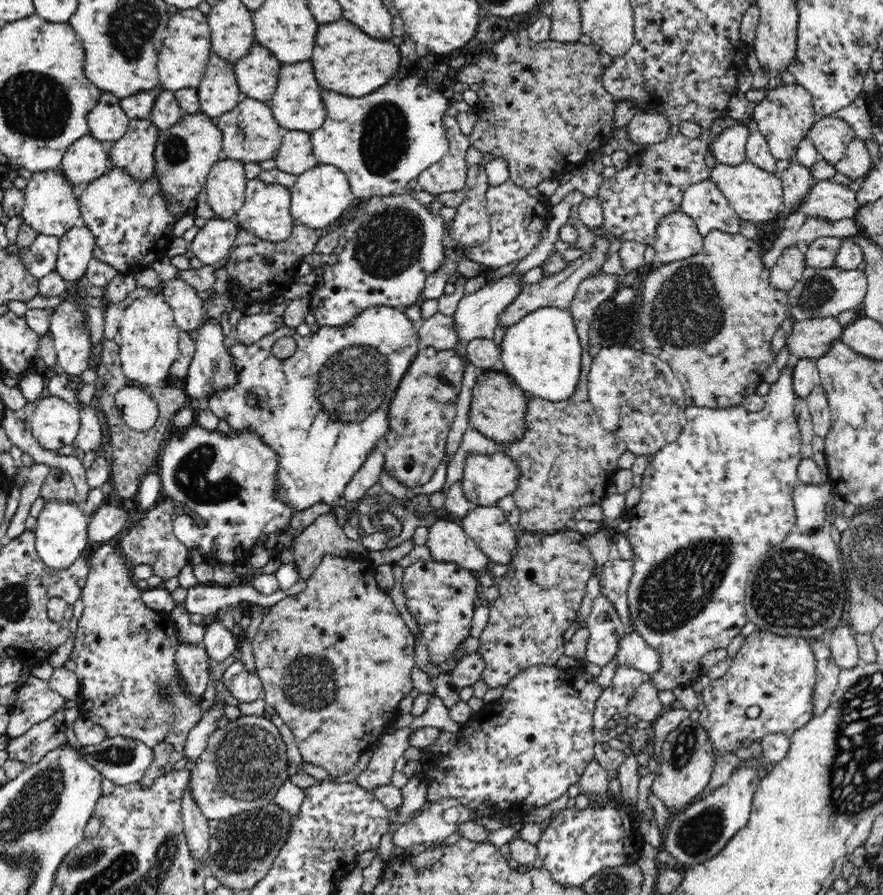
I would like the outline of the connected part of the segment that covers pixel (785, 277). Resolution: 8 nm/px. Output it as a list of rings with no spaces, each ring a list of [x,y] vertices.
[[[802,245],[786,247],[775,265],[770,268],[770,283],[776,289],[788,292],[802,278],[806,267],[804,247]]]

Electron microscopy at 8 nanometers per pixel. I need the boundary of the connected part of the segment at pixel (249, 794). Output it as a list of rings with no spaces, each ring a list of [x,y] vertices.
[[[242,715],[210,735],[204,752],[190,771],[188,787],[208,821],[225,820],[272,803],[280,786],[288,780],[288,760],[286,743],[270,719]]]

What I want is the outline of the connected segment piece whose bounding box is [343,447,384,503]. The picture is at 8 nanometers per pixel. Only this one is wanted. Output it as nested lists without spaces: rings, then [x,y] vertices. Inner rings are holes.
[[[376,447],[368,454],[368,458],[366,458],[364,464],[360,466],[360,470],[352,476],[352,480],[346,485],[343,492],[345,499],[348,502],[355,503],[358,502],[358,500],[362,500],[364,494],[370,490],[370,487],[378,482],[383,464],[384,455],[382,455]]]

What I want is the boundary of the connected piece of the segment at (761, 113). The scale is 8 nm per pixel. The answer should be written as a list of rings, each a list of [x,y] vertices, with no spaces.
[[[797,82],[782,84],[774,90],[766,86],[766,98],[751,105],[750,119],[758,127],[758,131],[767,141],[768,149],[776,160],[789,160],[795,158],[800,144],[808,137],[811,127],[817,122],[813,106],[813,97],[806,88]]]

